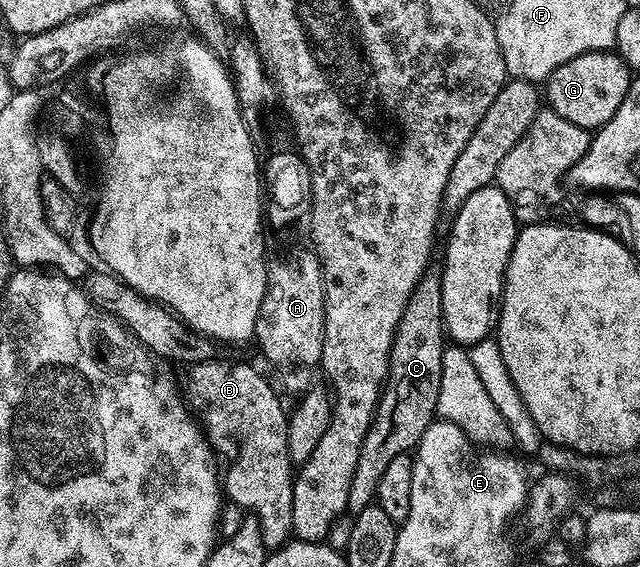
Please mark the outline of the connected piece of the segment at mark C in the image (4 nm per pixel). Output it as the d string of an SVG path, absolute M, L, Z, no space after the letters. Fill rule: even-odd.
M432 268L418 279L393 329L393 343L389 349L389 371L385 375L381 395L373 409L373 419L365 432L359 458L355 460L353 475L347 492L345 510L356 515L377 497L377 485L383 480L387 464L395 456L409 454L416 447L423 432L435 420L439 400L440 365L447 347L445 323L441 321L441 276Z

